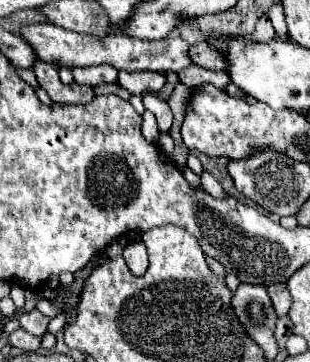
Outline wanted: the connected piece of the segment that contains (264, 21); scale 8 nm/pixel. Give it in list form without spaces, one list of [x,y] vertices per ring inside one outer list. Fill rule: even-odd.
[[[261,16],[255,24],[255,32],[253,34],[247,34],[245,36],[247,42],[257,42],[257,44],[267,44],[269,40],[275,38],[275,30],[271,26],[271,20],[269,16]]]

